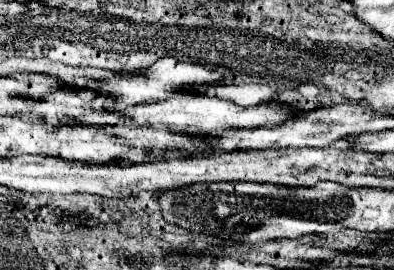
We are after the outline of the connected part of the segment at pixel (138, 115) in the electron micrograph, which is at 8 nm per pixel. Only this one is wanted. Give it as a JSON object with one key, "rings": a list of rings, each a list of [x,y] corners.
{"rings":[[[173,95],[169,99],[157,101],[157,103],[143,103],[135,107],[127,107],[123,111],[113,111],[107,115],[77,115],[71,117],[73,123],[79,125],[119,125],[123,121],[129,121],[131,125],[145,125],[145,127],[167,127],[171,131],[185,131],[191,127],[195,133],[221,133],[221,131],[235,131],[235,129],[253,129],[253,127],[277,127],[283,121],[293,117],[293,109],[279,103],[261,103],[255,107],[239,107],[231,101],[209,97],[209,95]]]}

